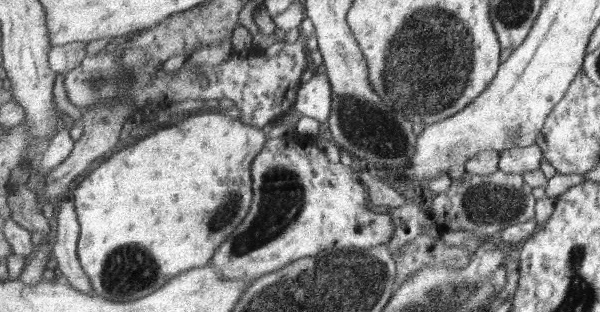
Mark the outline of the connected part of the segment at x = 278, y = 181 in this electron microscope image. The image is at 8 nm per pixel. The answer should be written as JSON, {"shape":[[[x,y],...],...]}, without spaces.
{"shape":[[[288,130],[287,133],[280,138],[268,139],[262,152],[260,152],[260,154],[254,158],[254,162],[252,162],[251,175],[253,180],[253,205],[251,206],[251,210],[243,223],[234,231],[234,234],[227,239],[218,251],[216,251],[216,255],[214,255],[212,261],[210,261],[210,264],[216,267],[216,270],[218,270],[224,278],[230,278],[230,280],[254,281],[261,278],[263,275],[289,266],[290,262],[295,263],[298,259],[314,257],[314,255],[318,255],[318,253],[322,253],[322,251],[346,250],[350,247],[372,250],[379,246],[388,245],[392,237],[394,237],[394,229],[396,229],[396,226],[394,226],[392,217],[386,214],[386,211],[381,209],[372,211],[372,209],[368,207],[368,199],[366,199],[368,193],[366,193],[366,187],[364,187],[360,180],[360,175],[356,173],[352,166],[343,165],[340,162],[332,163],[332,161],[326,157],[326,153],[313,143],[313,138],[305,137],[293,130]]]}

